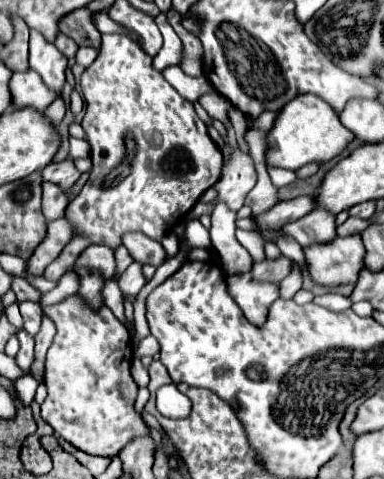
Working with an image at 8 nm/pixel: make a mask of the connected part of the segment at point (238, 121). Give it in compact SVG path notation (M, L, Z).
M230 109L230 121L232 121L232 125L234 125L234 131L236 131L236 139L238 139L238 147L240 147L240 151L244 151L244 153L248 153L248 145L246 145L246 141L244 141L244 133L250 129L248 127L248 121L246 121L246 117L238 111L238 109Z

